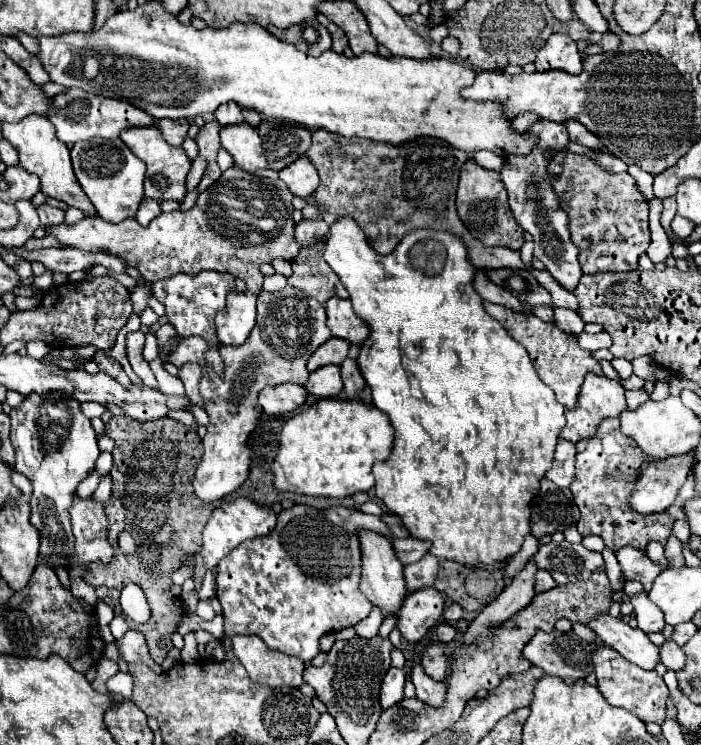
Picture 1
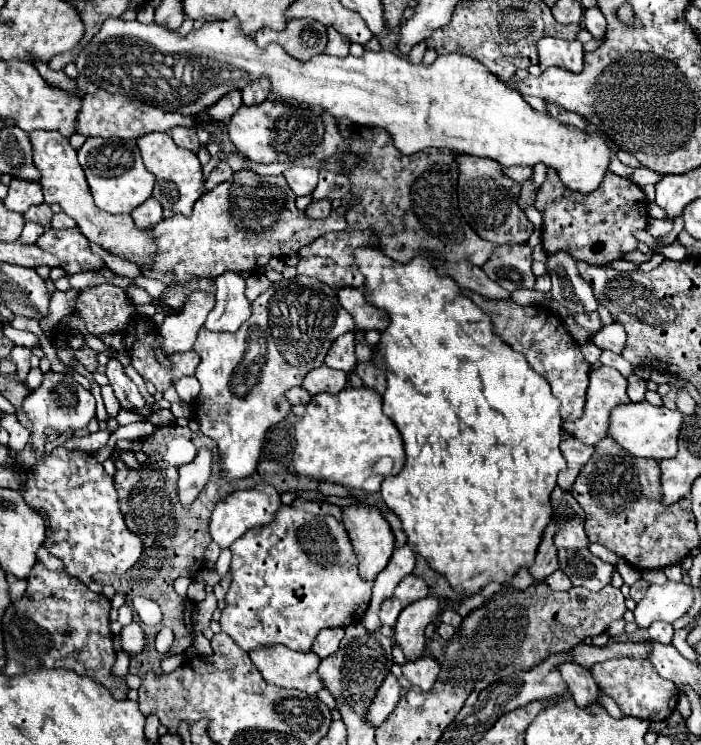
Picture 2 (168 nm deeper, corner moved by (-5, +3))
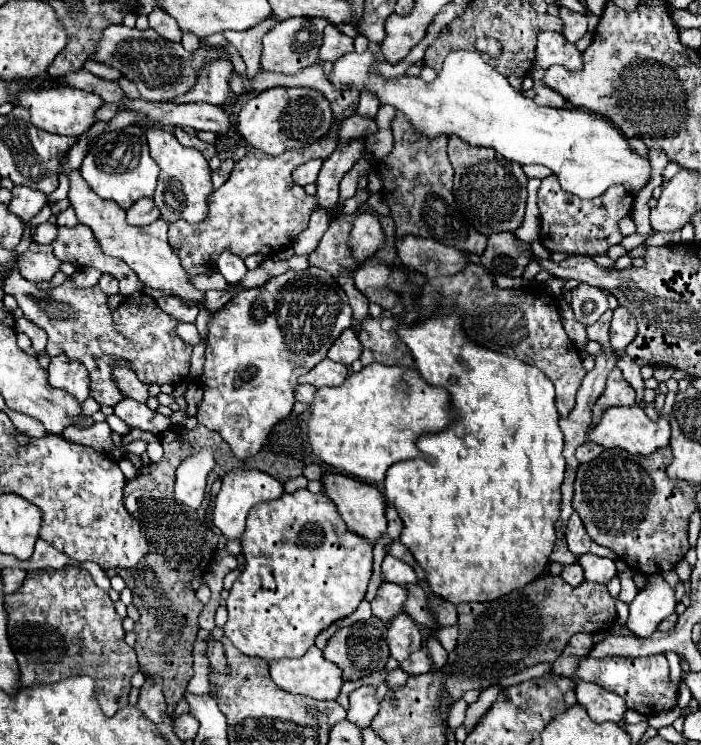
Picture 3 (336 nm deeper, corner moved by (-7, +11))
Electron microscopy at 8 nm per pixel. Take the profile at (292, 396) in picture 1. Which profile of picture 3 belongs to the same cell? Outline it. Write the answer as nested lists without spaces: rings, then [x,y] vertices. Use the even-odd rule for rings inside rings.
[[[299,385],[299,387],[295,389],[295,399],[301,401],[301,403],[305,403],[305,405],[311,405],[315,391],[317,391],[317,389],[315,389],[313,385]]]

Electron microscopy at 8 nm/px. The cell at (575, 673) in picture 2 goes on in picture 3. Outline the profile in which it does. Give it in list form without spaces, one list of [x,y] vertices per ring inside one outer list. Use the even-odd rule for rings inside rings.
[[[577,681],[575,693],[577,693],[577,703],[581,703],[581,707],[589,713],[593,721],[597,723],[605,723],[605,721],[621,723],[623,721],[627,705],[619,695],[599,685],[587,683],[587,681]]]

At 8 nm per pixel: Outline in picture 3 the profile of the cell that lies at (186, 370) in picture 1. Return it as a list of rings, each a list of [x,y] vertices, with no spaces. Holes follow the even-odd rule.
[[[15,269],[5,279],[5,293],[15,295],[25,319],[47,333],[49,357],[65,353],[69,359],[81,361],[87,367],[91,379],[91,397],[99,405],[113,407],[117,405],[117,401],[125,399],[121,389],[113,381],[113,367],[121,359],[129,363],[129,369],[135,371],[139,381],[145,385],[179,385],[189,375],[191,345],[185,345],[185,341],[177,337],[177,319],[159,309],[155,299],[149,297],[145,291],[125,297],[119,309],[111,311],[107,305],[109,297],[101,293],[99,285],[79,289],[71,281],[71,277],[67,277],[67,281],[57,289],[43,293],[37,289],[35,283],[23,279],[21,273]]]

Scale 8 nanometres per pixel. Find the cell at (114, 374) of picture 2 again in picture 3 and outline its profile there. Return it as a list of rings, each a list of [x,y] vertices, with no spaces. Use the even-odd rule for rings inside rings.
[[[123,399],[115,405],[115,415],[123,419],[131,429],[141,429],[149,433],[161,433],[169,427],[169,417],[151,411],[147,405],[135,399]]]

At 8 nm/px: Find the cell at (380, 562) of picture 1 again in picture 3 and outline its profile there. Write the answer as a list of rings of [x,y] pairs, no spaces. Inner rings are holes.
[[[331,471],[323,473],[321,483],[323,483],[323,493],[337,505],[337,511],[341,513],[347,527],[353,533],[365,537],[369,543],[375,543],[381,537],[381,533],[387,529],[385,499],[379,493],[379,489],[369,485],[369,483],[361,483],[357,479],[351,479],[351,477],[341,475],[341,473],[331,473]]]

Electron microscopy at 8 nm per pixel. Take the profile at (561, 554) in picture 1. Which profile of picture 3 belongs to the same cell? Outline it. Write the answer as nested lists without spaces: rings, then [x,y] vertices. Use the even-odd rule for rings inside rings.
[[[589,553],[581,555],[579,565],[585,569],[585,579],[587,581],[595,581],[595,583],[605,585],[617,575],[615,561],[603,559],[603,557],[597,557],[597,555],[589,555]]]

